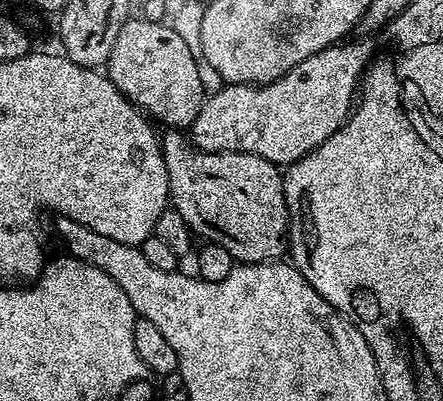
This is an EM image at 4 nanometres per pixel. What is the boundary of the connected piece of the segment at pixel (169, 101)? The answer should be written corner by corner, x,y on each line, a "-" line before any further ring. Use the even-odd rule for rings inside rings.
128,18
125,26
121,26
121,34
117,34
117,42
113,42
113,54
105,65
105,75
111,79
113,86
152,121
160,120
171,130
190,129
191,123
201,114
201,106
205,93
201,86
201,77
197,75
197,62
193,62
193,54
189,54
189,46
177,35
177,30
170,23
149,21
144,18

